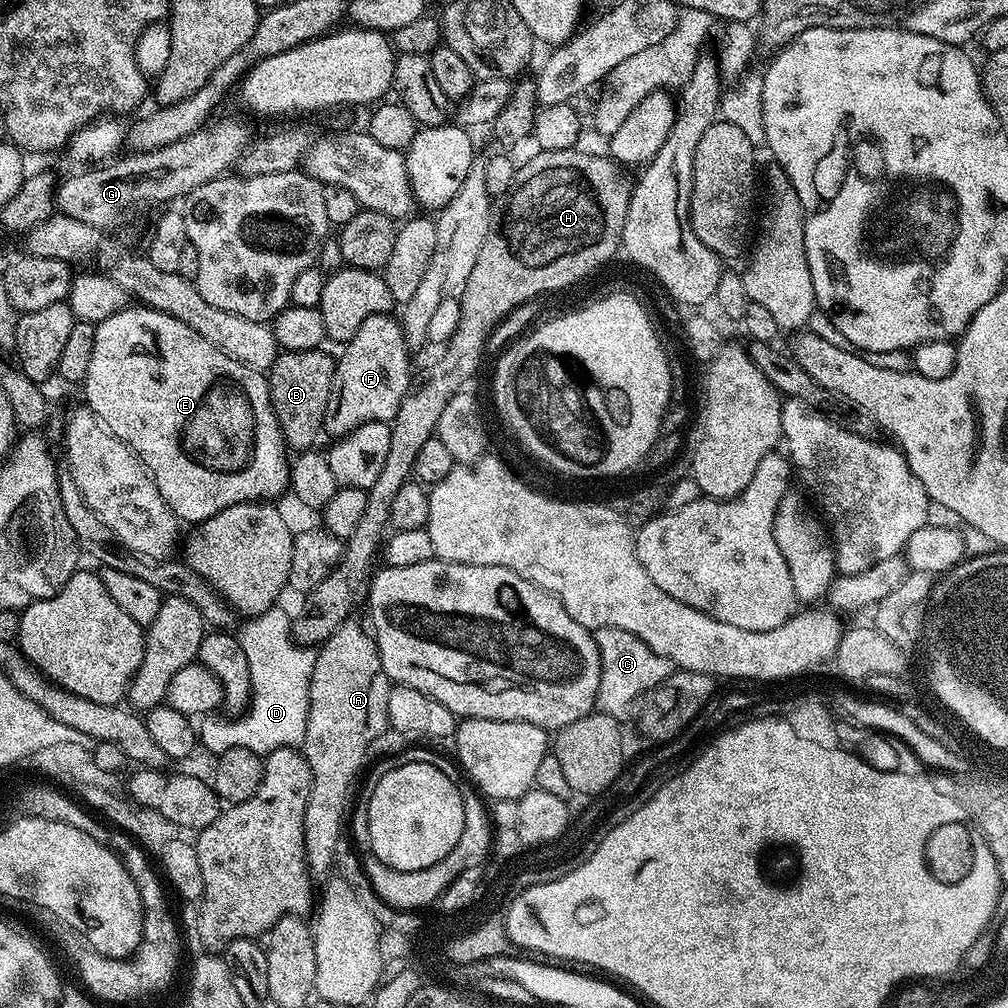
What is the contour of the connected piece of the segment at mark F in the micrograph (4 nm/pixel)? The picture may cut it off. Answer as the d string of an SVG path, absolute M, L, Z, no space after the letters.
M395 315L366 318L366 322L358 326L356 333L343 348L344 353L336 360L330 398L326 402L324 415L323 431L327 435L329 432L329 437L332 438L350 434L366 422L395 421L413 383L412 368L408 365L410 349L404 343L404 331L400 329L400 321Z

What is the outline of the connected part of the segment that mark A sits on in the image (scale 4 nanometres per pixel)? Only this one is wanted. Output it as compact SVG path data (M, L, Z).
M355 618L344 620L332 636L319 645L315 655L302 745L312 775L310 798L306 798L304 811L304 857L309 877L324 882L334 872L335 847L346 828L344 811L350 808L364 755L368 747L390 728L390 681L384 673L376 637Z

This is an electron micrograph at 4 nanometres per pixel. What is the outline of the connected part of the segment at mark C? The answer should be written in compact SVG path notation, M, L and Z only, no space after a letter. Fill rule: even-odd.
M618 628L595 629L598 658L600 659L600 681L596 695L596 708L612 716L615 720L623 721L628 711L635 709L644 695L663 680L668 679L674 671L674 665L662 654L654 654L642 638L630 634L630 630Z

